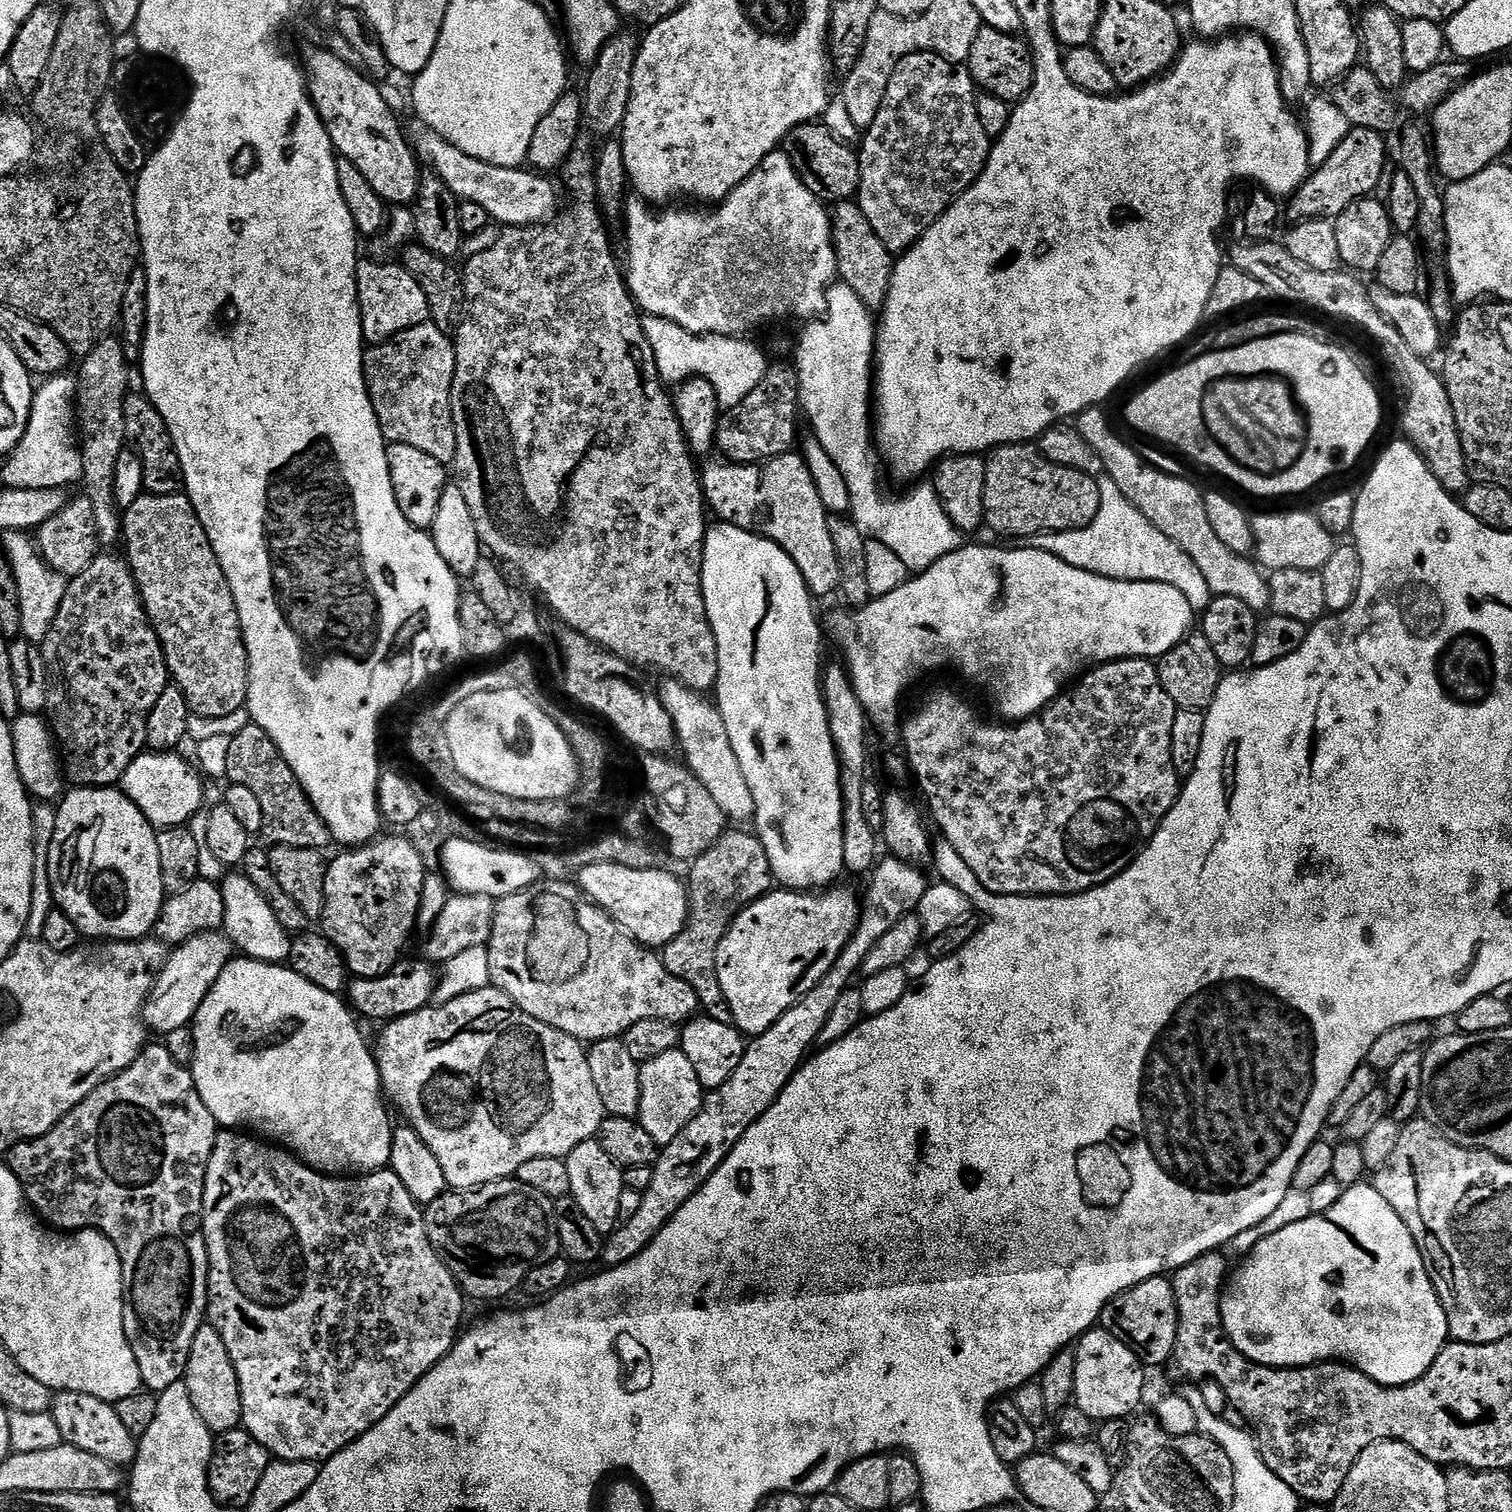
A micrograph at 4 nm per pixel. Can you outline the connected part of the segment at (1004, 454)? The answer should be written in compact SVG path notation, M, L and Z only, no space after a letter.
M1035 443L1002 444L991 449L986 460L986 494L984 495L984 522L1000 536L1043 536L1045 532L1069 532L1084 528L1098 514L1100 481L1085 472L1070 470L1050 462Z

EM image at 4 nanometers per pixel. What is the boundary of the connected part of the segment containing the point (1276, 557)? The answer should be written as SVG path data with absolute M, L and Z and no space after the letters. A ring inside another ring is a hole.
M1311 511L1268 512L1265 516L1253 515L1251 522L1254 556L1261 569L1277 572L1293 568L1319 572L1326 566L1334 547L1334 538Z

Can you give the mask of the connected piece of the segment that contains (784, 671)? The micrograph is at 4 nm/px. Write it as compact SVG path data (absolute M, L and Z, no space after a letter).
M717 523L717 528L709 527L704 537L704 565L702 566L702 590L706 602L706 614L718 642L718 678L714 689L714 703L726 722L726 734L730 734L730 746L738 754L738 766L746 777L746 786L754 794L754 831L759 836L762 846L766 847L767 857L773 879L785 889L791 891L809 891L829 887L840 872L843 873L844 859L842 830L844 829L844 799L840 789L840 763L836 757L836 747L830 738L830 722L826 714L824 696L820 692L822 663L820 664L820 624L816 621L816 612L812 609L814 597L809 592L798 566L774 542L764 536L755 536L733 524Z

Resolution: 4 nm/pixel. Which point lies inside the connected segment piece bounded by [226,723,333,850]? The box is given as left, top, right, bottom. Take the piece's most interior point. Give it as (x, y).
(289, 818)

